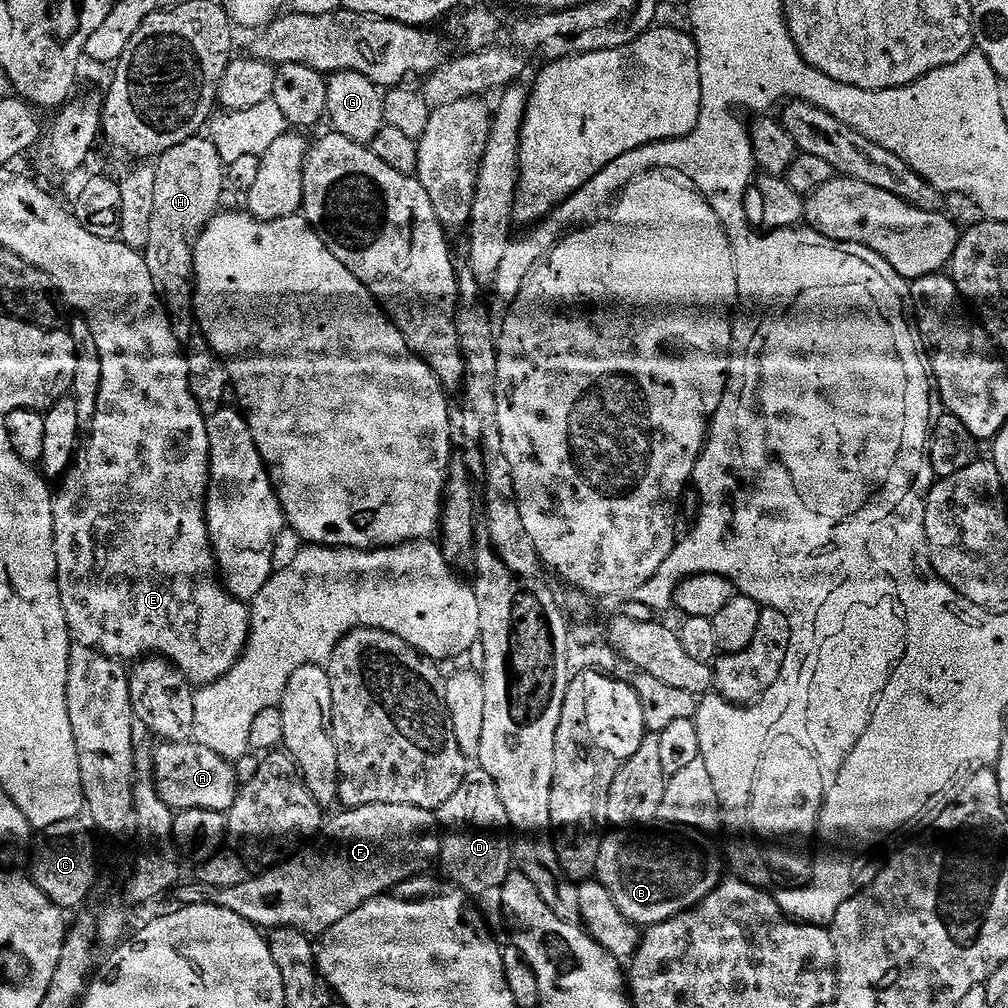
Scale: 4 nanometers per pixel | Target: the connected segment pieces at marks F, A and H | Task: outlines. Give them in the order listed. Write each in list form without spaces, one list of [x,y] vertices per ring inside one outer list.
[[[371,804],[357,808],[344,808],[336,817],[329,819],[321,827],[318,835],[311,841],[309,848],[301,850],[297,856],[260,872],[257,876],[249,875],[234,886],[219,888],[203,882],[187,884],[181,882],[174,889],[176,904],[213,904],[226,910],[234,910],[238,918],[256,925],[261,930],[274,928],[293,928],[304,932],[310,938],[324,935],[330,926],[342,922],[346,914],[354,914],[358,906],[392,891],[402,882],[414,876],[427,873],[431,864],[435,865],[440,858],[442,843],[441,829],[438,827],[438,816],[435,811],[418,806],[398,806],[397,804]]]
[[[195,739],[160,742],[157,745],[152,752],[150,776],[156,781],[156,789],[166,806],[176,812],[197,808],[226,814],[232,809],[238,791],[233,761],[222,758],[222,754],[214,754],[214,750],[196,743]]]
[[[197,134],[162,153],[154,167],[154,214],[151,215],[149,244],[143,249],[144,261],[155,293],[167,310],[174,338],[186,346],[196,334],[193,306],[196,239],[221,207],[220,195],[226,189],[226,165],[212,141]]]

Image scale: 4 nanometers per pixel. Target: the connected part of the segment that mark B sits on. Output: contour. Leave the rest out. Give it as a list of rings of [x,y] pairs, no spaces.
[[[681,824],[656,827],[616,830],[613,836],[605,835],[600,842],[595,879],[610,890],[610,898],[618,902],[618,910],[637,926],[661,924],[688,912],[701,904],[725,875],[711,835],[701,835]]]

